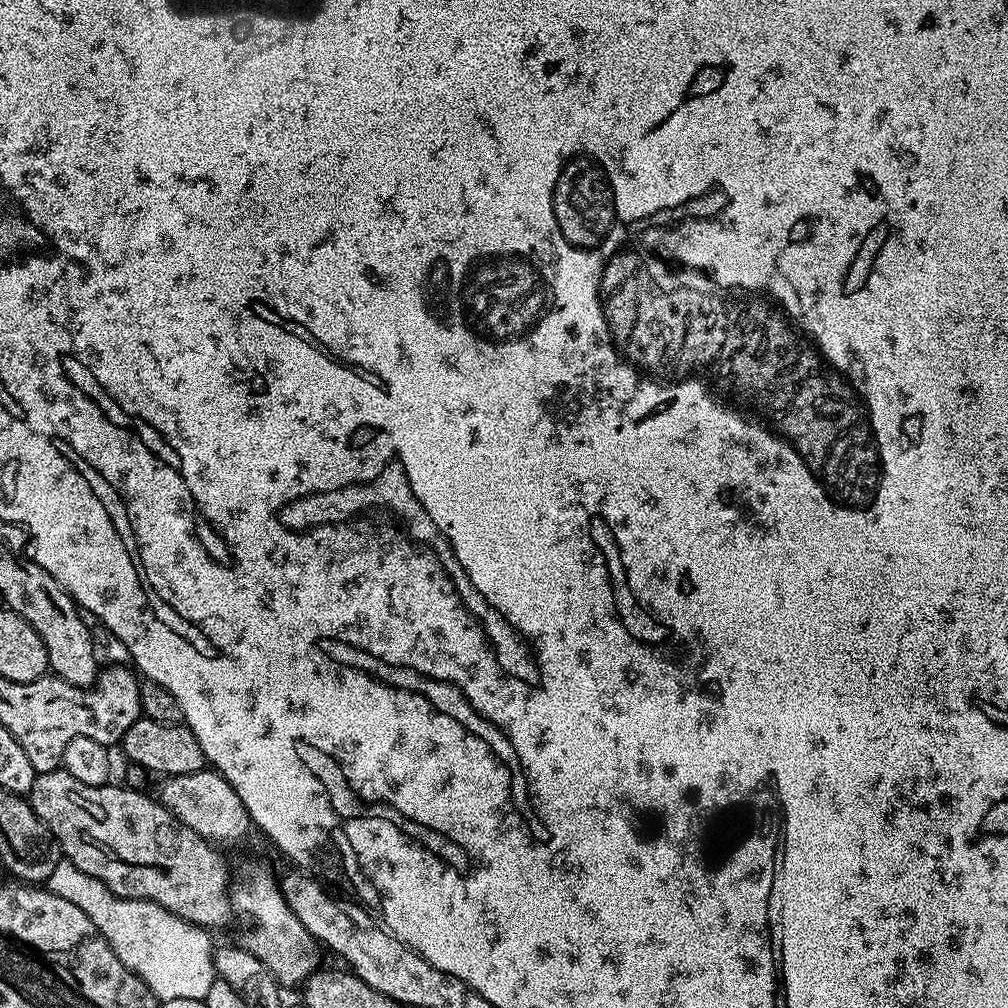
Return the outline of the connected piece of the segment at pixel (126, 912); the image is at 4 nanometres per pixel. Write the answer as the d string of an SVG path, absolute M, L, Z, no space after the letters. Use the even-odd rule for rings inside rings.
M63 858L54 866L54 874L46 881L49 892L58 894L58 898L66 898L66 902L74 902L90 922L100 931L100 936L106 938L110 950L118 954L122 966L126 966L142 982L146 982L156 999L163 1002L170 998L198 998L203 1000L206 994L210 994L210 986L216 979L216 970L213 965L214 943L210 937L209 929L200 928L197 924L186 922L178 918L170 910L158 906L149 900L131 900L115 896L98 878L90 878L90 874L82 874L78 866L74 866L70 861Z

